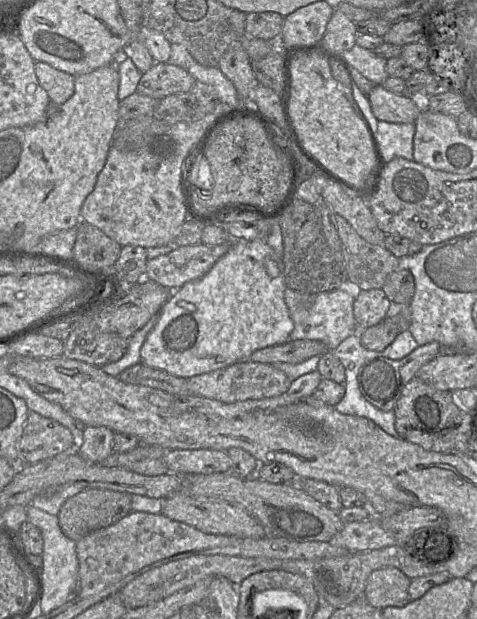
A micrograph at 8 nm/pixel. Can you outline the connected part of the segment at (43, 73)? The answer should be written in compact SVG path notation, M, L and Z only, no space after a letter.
M36 61L34 69L41 87L55 105L62 105L74 94L74 75L58 70L42 61Z

